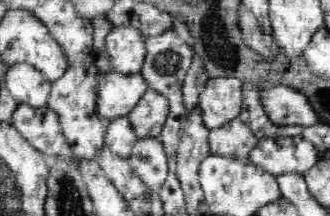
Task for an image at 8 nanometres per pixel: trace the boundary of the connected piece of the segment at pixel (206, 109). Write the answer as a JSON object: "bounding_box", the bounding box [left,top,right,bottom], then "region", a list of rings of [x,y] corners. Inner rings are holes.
{"bounding_box":[201,79,244,130],"region":[[[210,79],[201,96],[203,126],[216,130],[240,117],[244,89],[237,79]]]}

